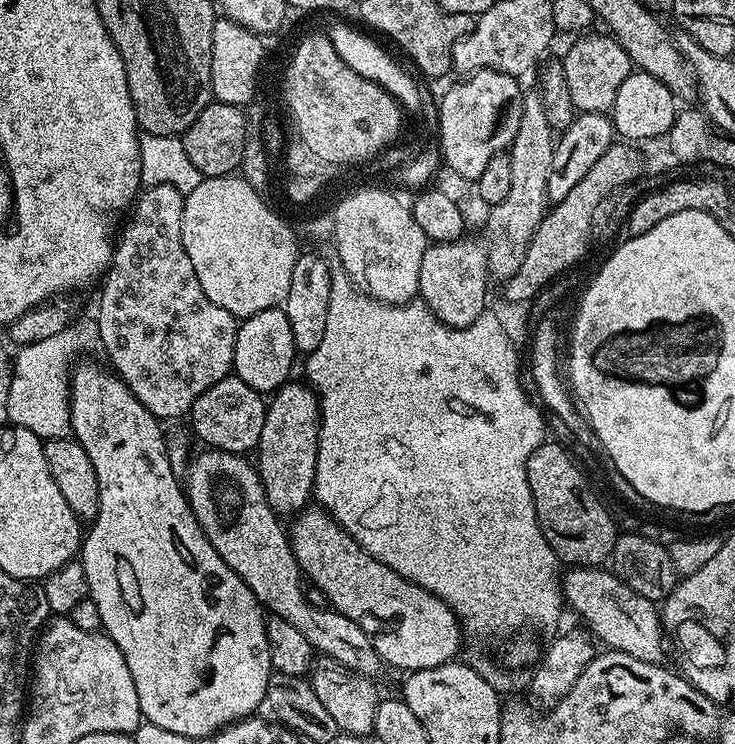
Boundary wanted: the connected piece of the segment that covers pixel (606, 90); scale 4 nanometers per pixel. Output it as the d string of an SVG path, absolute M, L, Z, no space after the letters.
M584 34L576 40L568 48L568 53L562 56L564 73L566 74L566 86L570 89L570 98L574 98L574 106L577 113L582 112L603 112L611 113L614 106L614 98L618 98L618 90L622 86L622 82L626 82L626 78L634 71L632 60L626 54L626 50L622 50L622 46L611 35L604 36L588 36L592 34Z

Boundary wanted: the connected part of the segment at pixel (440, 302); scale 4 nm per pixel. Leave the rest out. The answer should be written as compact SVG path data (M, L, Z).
M457 238L429 243L427 250L422 254L422 270L418 270L418 293L423 304L439 318L443 324L451 328L465 328L485 315L484 303L488 300L488 271L487 249L479 239Z

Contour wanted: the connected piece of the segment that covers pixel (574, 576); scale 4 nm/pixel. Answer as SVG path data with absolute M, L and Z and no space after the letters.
M572 566L563 573L562 591L564 594L564 603L569 609L580 615L580 620L585 624L587 631L597 640L604 643L605 649L630 654L630 658L638 658L642 662L651 664L661 663L664 648L666 652L666 636L662 631L662 616L658 611L657 605L653 601L642 598L625 580L621 580L615 572L605 570L600 566Z

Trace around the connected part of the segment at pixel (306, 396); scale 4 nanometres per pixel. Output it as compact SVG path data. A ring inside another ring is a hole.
M292 380L273 393L265 407L256 465L268 505L281 517L302 512L315 493L319 433L319 399L309 385Z

